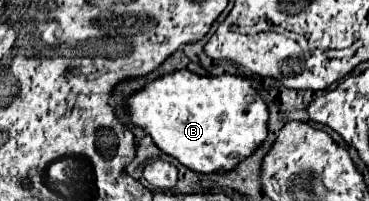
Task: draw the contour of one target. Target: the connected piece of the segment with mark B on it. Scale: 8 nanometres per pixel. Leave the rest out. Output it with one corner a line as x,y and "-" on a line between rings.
176,70
128,96
128,116
168,156
194,172
226,172
256,150
266,138
268,108
256,90
240,76
200,76

